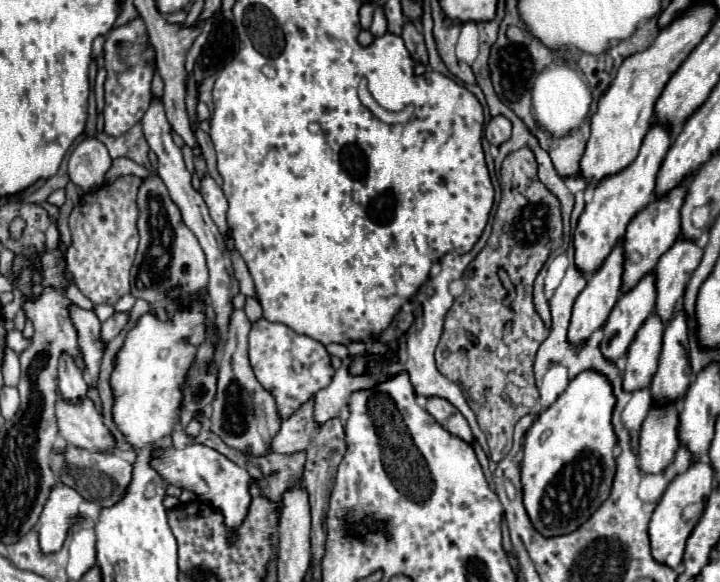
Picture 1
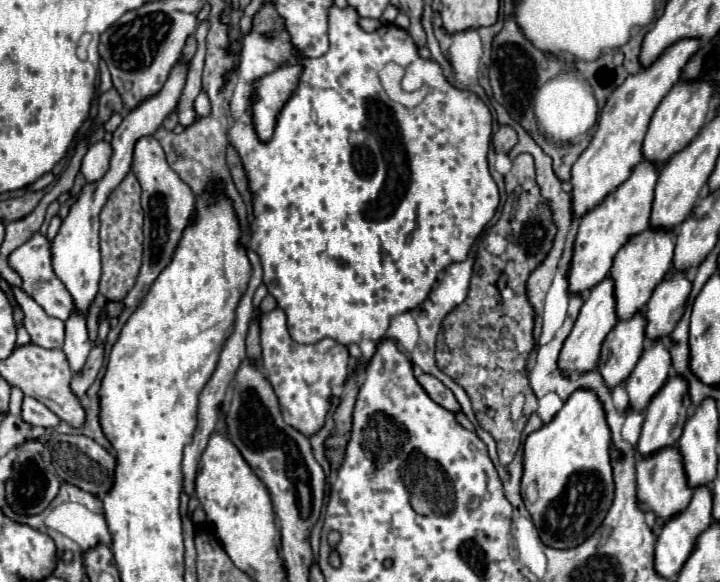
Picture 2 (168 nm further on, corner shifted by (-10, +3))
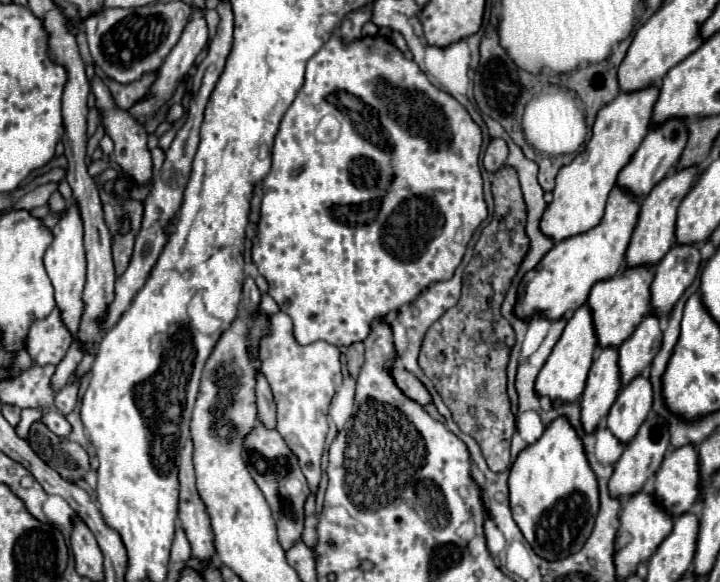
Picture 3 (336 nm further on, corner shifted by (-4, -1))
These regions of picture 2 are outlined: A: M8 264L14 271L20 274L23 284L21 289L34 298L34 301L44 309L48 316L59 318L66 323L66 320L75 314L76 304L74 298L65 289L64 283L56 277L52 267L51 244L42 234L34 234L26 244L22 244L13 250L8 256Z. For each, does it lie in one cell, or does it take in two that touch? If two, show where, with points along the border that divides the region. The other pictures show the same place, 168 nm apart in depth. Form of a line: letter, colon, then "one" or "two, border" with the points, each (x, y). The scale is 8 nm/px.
A: one

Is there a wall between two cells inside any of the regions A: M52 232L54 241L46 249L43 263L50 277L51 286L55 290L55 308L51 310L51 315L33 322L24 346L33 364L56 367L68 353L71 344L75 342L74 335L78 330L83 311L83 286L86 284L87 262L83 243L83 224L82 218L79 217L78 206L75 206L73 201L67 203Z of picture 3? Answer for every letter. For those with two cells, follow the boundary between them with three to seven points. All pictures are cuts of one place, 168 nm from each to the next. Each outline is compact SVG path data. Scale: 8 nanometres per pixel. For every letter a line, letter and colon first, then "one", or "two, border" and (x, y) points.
A: two, border (55, 307), (60, 311), (65, 326), (73, 336)

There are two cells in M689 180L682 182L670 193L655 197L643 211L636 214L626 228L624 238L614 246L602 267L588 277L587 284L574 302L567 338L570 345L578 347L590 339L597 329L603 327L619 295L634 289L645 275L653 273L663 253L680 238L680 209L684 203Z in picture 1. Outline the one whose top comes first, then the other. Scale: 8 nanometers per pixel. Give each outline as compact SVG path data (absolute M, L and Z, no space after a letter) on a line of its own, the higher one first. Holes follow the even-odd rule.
M689 180L683 181L682 185L670 193L655 197L643 211L636 214L626 228L624 238L621 240L624 253L621 294L634 289L642 277L653 273L662 254L666 253L680 238L680 209L684 203L687 186L689 186Z
M619 242L618 245L614 246L610 255L606 257L602 267L588 277L586 286L582 292L577 295L567 331L567 338L570 345L578 347L580 344L585 344L585 342L590 339L590 335L604 326L607 317L610 316L612 308L616 306L619 295L621 295L620 288L622 286L623 266L624 253L622 242Z

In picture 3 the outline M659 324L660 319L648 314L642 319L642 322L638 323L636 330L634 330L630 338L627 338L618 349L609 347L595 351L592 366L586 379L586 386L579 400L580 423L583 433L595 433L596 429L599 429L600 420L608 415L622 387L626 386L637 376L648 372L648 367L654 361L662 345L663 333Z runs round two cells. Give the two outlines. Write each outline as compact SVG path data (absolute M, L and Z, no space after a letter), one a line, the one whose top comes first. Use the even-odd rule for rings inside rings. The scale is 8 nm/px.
M646 315L630 338L618 347L618 369L622 386L648 372L648 367L662 345L663 333L659 324L660 319Z
M597 349L579 400L583 433L593 434L599 429L600 420L608 415L622 387L617 349Z

